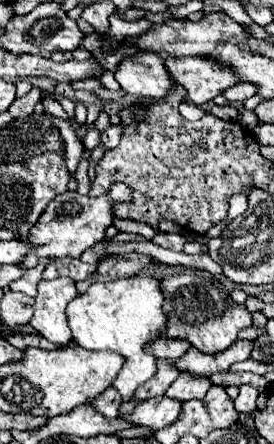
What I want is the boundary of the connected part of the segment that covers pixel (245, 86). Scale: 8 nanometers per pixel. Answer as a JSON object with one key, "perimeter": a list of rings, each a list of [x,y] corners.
{"perimeter":[[[240,82],[236,86],[232,86],[230,90],[224,90],[224,96],[230,100],[230,102],[244,102],[246,98],[254,96],[256,94],[256,86],[252,86],[252,82]]]}

